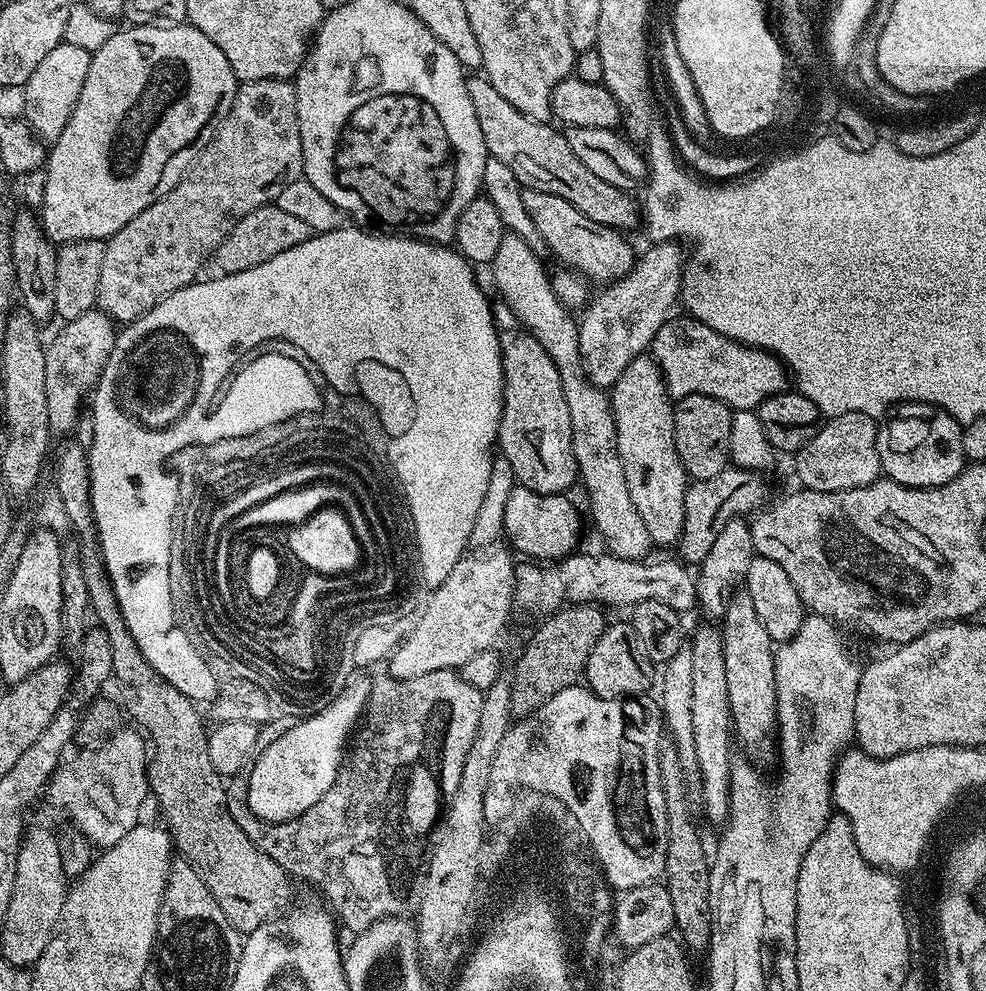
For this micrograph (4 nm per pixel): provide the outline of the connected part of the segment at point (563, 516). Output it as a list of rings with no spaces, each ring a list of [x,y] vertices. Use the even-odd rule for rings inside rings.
[[[515,486],[506,501],[503,535],[524,558],[536,562],[559,562],[580,540],[580,512],[564,494],[538,494]]]

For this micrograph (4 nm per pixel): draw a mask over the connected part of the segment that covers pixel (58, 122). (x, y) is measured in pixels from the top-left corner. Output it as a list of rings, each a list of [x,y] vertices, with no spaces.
[[[61,43],[38,62],[38,70],[30,74],[24,84],[23,119],[27,121],[33,132],[44,142],[51,142],[66,130],[66,122],[70,122],[70,114],[78,102],[78,94],[82,94],[82,86],[86,82],[86,73],[90,70],[92,53],[81,50],[78,46]]]

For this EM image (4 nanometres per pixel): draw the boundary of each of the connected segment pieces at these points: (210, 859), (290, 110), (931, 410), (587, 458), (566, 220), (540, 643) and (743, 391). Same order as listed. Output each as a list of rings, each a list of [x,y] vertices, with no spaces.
[[[68,440],[57,452],[55,449],[54,460],[55,456],[56,469],[52,472],[53,478],[56,479],[54,490],[62,498],[69,529],[73,533],[76,531],[77,546],[75,547],[80,554],[90,558],[82,565],[82,574],[86,577],[86,594],[90,594],[90,602],[92,603],[91,615],[94,617],[95,623],[97,620],[97,625],[110,638],[110,650],[114,654],[112,680],[120,687],[118,700],[127,719],[129,716],[133,720],[129,721],[137,729],[142,730],[143,735],[150,741],[152,753],[148,761],[148,787],[151,795],[154,800],[156,796],[161,810],[164,811],[165,822],[163,821],[163,823],[170,833],[175,851],[192,864],[194,870],[198,870],[202,882],[206,882],[206,890],[210,890],[210,894],[214,894],[214,902],[218,902],[218,906],[222,906],[222,914],[226,914],[226,918],[241,934],[258,930],[258,926],[277,919],[293,903],[293,901],[291,902],[293,881],[288,873],[282,870],[282,866],[278,866],[278,862],[274,862],[274,858],[270,858],[270,854],[266,854],[258,846],[254,846],[254,842],[246,834],[246,830],[242,830],[242,826],[238,826],[238,822],[230,814],[224,793],[225,781],[210,763],[208,732],[206,727],[204,728],[203,722],[200,721],[200,712],[196,709],[199,708],[197,701],[186,698],[186,694],[182,694],[182,690],[174,690],[174,686],[170,686],[170,682],[166,682],[166,678],[162,678],[162,674],[158,674],[158,670],[154,670],[154,666],[150,666],[150,662],[146,662],[142,650],[138,650],[138,642],[134,642],[134,634],[130,634],[125,619],[122,618],[122,610],[115,604],[112,583],[108,573],[104,570],[104,561],[99,559],[100,539],[96,536],[94,506],[90,494],[88,453],[85,445],[83,443],[80,445],[76,440]]]
[[[250,80],[241,83],[239,87],[237,87],[232,108],[226,114],[226,118],[222,118],[222,122],[218,126],[214,138],[210,138],[210,142],[206,142],[206,146],[200,151],[198,158],[192,163],[188,173],[178,182],[178,186],[174,186],[174,190],[170,190],[170,194],[158,198],[158,202],[146,206],[146,210],[142,210],[142,214],[138,214],[138,218],[130,218],[130,222],[126,222],[126,226],[122,226],[122,230],[118,230],[114,235],[108,237],[104,246],[106,258],[102,258],[102,278],[98,281],[96,308],[106,313],[114,322],[121,322],[120,320],[136,320],[139,316],[140,319],[147,317],[151,308],[156,308],[158,302],[162,302],[162,298],[174,294],[174,290],[182,290],[187,284],[193,283],[193,281],[201,275],[200,267],[202,267],[207,260],[209,263],[209,261],[213,259],[216,247],[220,245],[222,238],[226,238],[226,234],[230,234],[230,230],[234,230],[234,226],[239,220],[246,218],[246,214],[250,214],[250,210],[258,210],[264,204],[275,202],[278,198],[278,194],[282,194],[282,190],[286,186],[290,186],[290,182],[301,179],[303,175],[302,134],[298,126],[295,83],[293,83],[292,80]]]
[[[910,400],[907,404],[897,404],[883,423],[876,429],[876,445],[880,470],[887,479],[907,488],[937,488],[958,478],[958,474],[965,468],[964,428],[949,412],[942,410],[937,404],[923,404],[917,400]]]
[[[506,234],[498,246],[498,254],[494,254],[490,271],[492,280],[496,283],[496,288],[500,291],[499,299],[520,319],[520,324],[542,342],[542,350],[550,354],[558,374],[562,378],[562,390],[566,394],[566,406],[570,406],[570,430],[572,431],[572,449],[576,459],[576,471],[579,479],[584,480],[584,488],[588,491],[588,504],[592,507],[592,520],[596,523],[596,528],[600,531],[600,536],[604,539],[604,544],[611,555],[623,560],[644,560],[647,552],[654,548],[650,534],[646,530],[645,523],[642,522],[638,509],[634,507],[634,502],[630,502],[630,490],[626,487],[626,474],[622,470],[622,462],[618,454],[616,445],[616,423],[610,403],[610,396],[603,388],[597,388],[590,383],[584,375],[582,366],[582,354],[580,353],[580,326],[577,317],[565,307],[564,303],[554,294],[554,286],[545,261],[539,260],[526,246],[526,242],[517,236]]]
[[[524,188],[522,203],[526,205],[534,226],[538,226],[538,234],[542,234],[549,253],[564,263],[561,265],[581,276],[587,276],[592,282],[621,280],[632,269],[634,252],[632,256],[631,246],[620,237],[623,235],[615,228],[607,228],[604,224],[586,218],[586,214],[570,206],[566,198],[558,198],[558,194],[546,194],[535,192],[532,188]]]
[[[571,603],[551,613],[544,625],[533,634],[516,664],[516,677],[511,677],[512,710],[517,717],[528,716],[558,690],[573,687],[581,679],[588,655],[604,632],[603,607],[595,603]]]
[[[687,314],[673,315],[660,327],[652,339],[650,355],[662,370],[669,396],[702,394],[721,400],[738,412],[755,410],[766,398],[785,391],[790,384],[780,357],[726,338]]]

